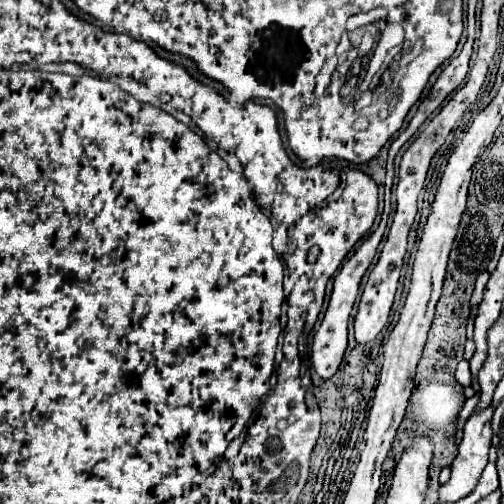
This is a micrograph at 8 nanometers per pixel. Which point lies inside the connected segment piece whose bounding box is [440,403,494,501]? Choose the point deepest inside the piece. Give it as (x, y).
(473, 450)

